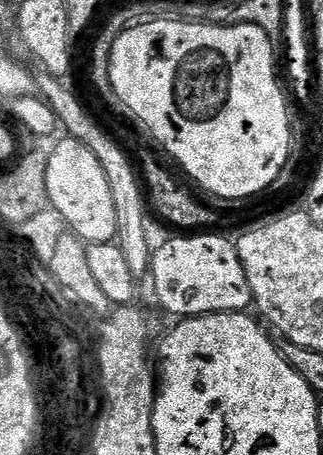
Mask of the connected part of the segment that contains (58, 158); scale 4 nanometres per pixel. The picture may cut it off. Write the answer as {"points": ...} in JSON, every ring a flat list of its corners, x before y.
{"points":[[69,135,63,136,58,146,50,149,48,159,49,208,55,209,66,220,71,234,83,243,95,245,114,241,118,235,116,206,112,204,112,190,108,187,108,175,90,148]]}

